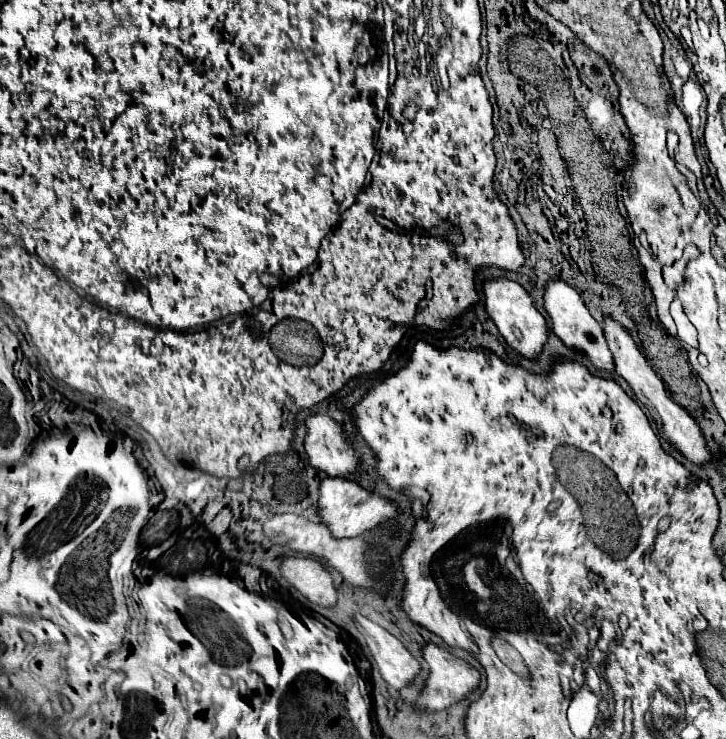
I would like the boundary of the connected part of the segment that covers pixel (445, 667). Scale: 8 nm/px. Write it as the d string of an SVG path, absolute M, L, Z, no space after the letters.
M427 643L425 649L423 649L423 659L429 663L431 667L431 675L429 675L429 681L427 681L427 687L423 689L419 701L417 701L417 707L419 709L431 709L431 711L441 711L441 709L447 709L451 707L453 703L459 703L463 699L467 699L467 695L479 687L479 671L467 663L465 659L459 659L455 655L451 655L447 649L435 645L435 643Z

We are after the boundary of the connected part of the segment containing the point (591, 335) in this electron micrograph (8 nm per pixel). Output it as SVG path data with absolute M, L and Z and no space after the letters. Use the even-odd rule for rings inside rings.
M549 281L547 289L545 289L545 309L553 321L553 333L571 349L581 351L593 365L597 371L605 371L605 373L615 373L615 363L611 357L611 351L607 347L607 339L603 337L603 329L601 325L591 317L591 313L587 311L581 295L569 287L563 281Z

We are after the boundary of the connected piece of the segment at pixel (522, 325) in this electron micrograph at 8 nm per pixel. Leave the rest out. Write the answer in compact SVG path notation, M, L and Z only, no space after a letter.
M493 279L483 285L483 293L485 293L485 309L491 315L493 323L497 325L499 333L503 335L503 339L507 341L507 345L513 347L517 353L521 353L527 359L537 359L543 351L543 345L547 343L549 327L547 327L545 317L535 309L527 291L515 281Z

